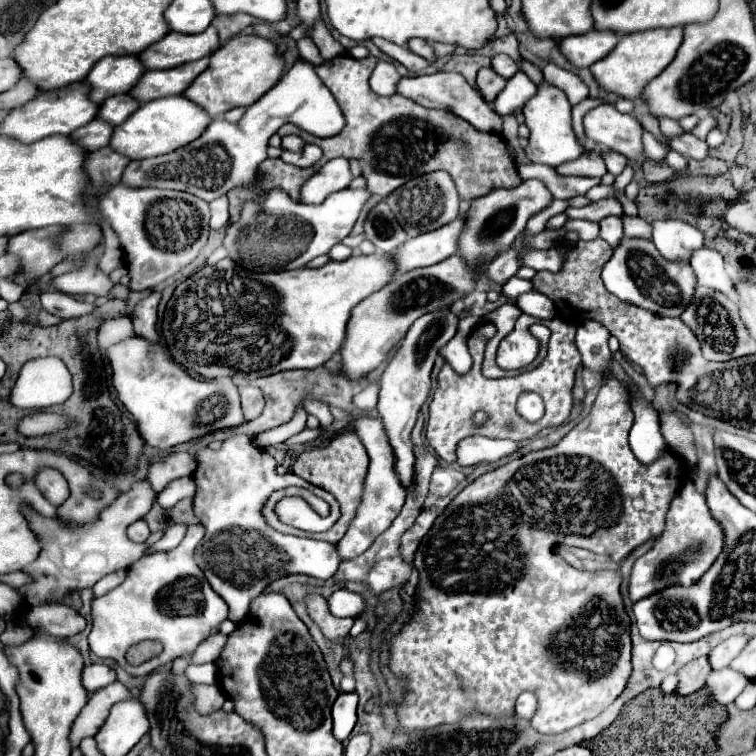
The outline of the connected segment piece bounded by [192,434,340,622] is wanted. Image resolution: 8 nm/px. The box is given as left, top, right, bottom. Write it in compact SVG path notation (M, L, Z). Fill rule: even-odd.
M236 434L226 438L222 450L210 450L202 446L196 452L196 482L194 514L206 528L202 542L194 552L196 564L206 572L206 580L218 592L228 608L232 622L242 622L248 616L250 604L258 598L268 584L288 574L306 574L318 580L328 580L338 570L340 558L336 558L336 546L330 542L318 542L292 534L282 534L268 526L262 516L262 508L268 496L288 486L308 488L310 482L290 474L276 474L276 460L254 444L254 436Z

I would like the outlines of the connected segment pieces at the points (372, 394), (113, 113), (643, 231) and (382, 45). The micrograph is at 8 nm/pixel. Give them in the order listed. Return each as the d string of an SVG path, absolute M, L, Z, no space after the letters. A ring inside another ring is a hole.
M370 384L368 388L364 388L364 392L354 396L354 404L358 408L362 408L362 412L366 416L376 408L376 402L378 402L378 386L376 384Z
M118 94L118 96L112 96L112 98L106 98L102 104L100 104L100 110L98 110L98 118L112 124L112 126L118 126L120 122L124 122L140 104L130 98L128 94Z
M624 216L622 224L624 224L624 234L628 238L650 238L652 236L652 226L640 216L636 216L636 218Z
M372 38L372 42L374 42L384 54L388 54L388 56L394 58L394 60L398 60L402 66L406 66L406 68L412 70L412 72L424 70L424 68L428 66L428 60L420 58L418 54L414 54L414 52L408 50L406 46L398 46L398 44L388 42L388 40L384 40L384 38Z

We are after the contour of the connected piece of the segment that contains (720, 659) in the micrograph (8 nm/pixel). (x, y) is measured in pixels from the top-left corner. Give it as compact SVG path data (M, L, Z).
M732 636L728 640L724 640L722 644L718 644L710 654L708 654L708 662L712 666L712 670L722 670L726 668L738 654L740 650L746 646L748 638L746 636Z

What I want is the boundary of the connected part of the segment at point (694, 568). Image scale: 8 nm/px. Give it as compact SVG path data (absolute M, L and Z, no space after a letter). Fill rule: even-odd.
M684 481L668 508L664 532L656 538L654 546L644 556L640 556L632 566L628 586L630 600L638 602L668 586L694 584L714 564L722 548L724 548L724 530L720 522L714 520L706 504L706 498L696 491L692 481Z

